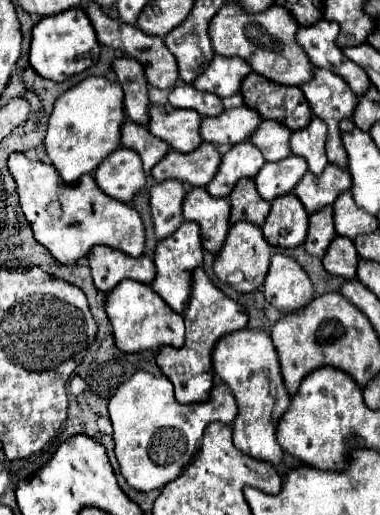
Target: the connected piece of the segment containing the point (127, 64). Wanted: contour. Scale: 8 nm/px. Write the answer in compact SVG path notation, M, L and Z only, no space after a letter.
M115 58L111 68L117 74L119 84L123 86L123 92L125 92L123 110L127 118L147 126L149 98L147 98L147 80L145 80L143 66L135 58Z

